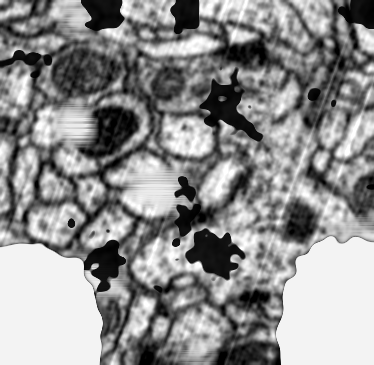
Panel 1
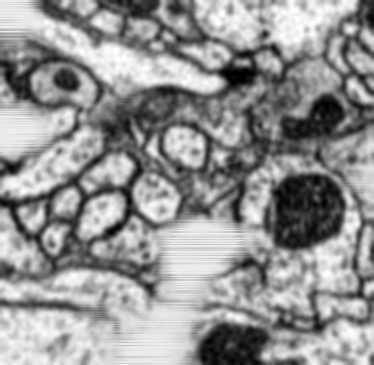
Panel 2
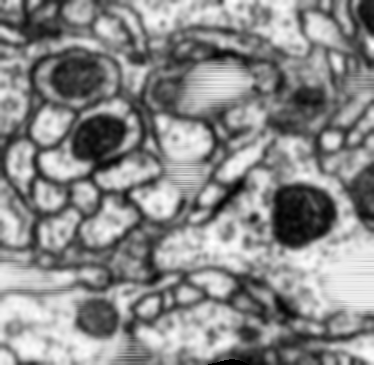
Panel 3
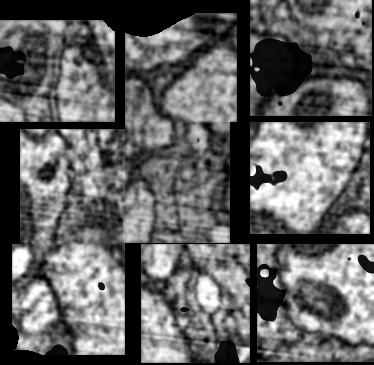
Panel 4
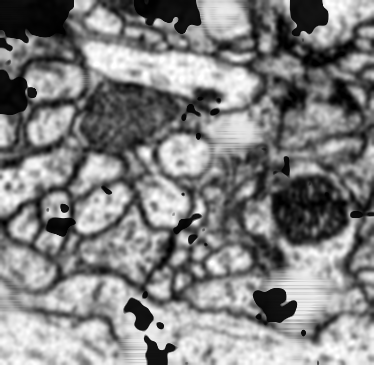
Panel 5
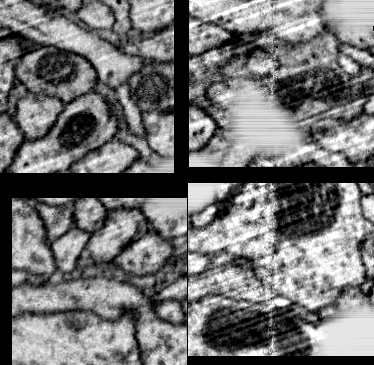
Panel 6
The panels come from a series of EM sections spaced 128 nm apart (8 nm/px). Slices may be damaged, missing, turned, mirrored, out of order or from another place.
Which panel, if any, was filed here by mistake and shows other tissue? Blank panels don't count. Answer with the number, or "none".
4

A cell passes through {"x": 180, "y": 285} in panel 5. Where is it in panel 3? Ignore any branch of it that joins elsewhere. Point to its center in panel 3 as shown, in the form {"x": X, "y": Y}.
{"x": 148, "y": 309}

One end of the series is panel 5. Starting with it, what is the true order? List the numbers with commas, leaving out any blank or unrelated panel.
5, 2, 6, 3, 1

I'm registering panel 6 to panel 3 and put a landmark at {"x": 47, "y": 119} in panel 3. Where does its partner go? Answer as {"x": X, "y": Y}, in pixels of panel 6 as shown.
{"x": 34, "y": 109}

